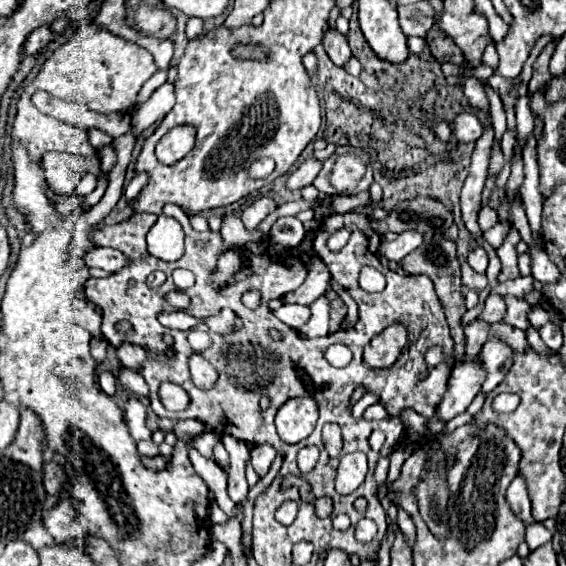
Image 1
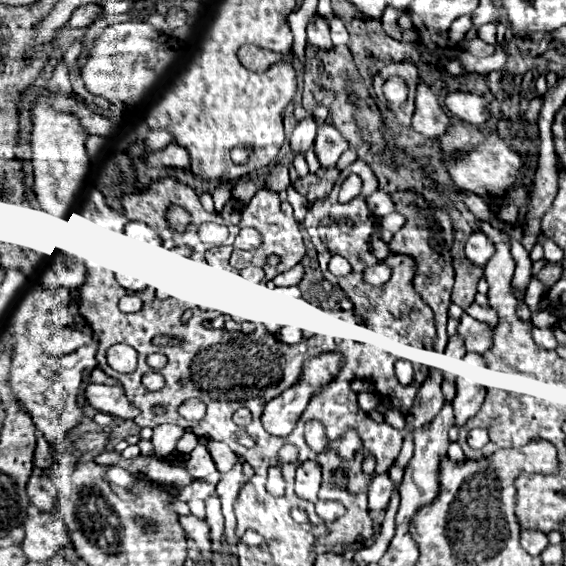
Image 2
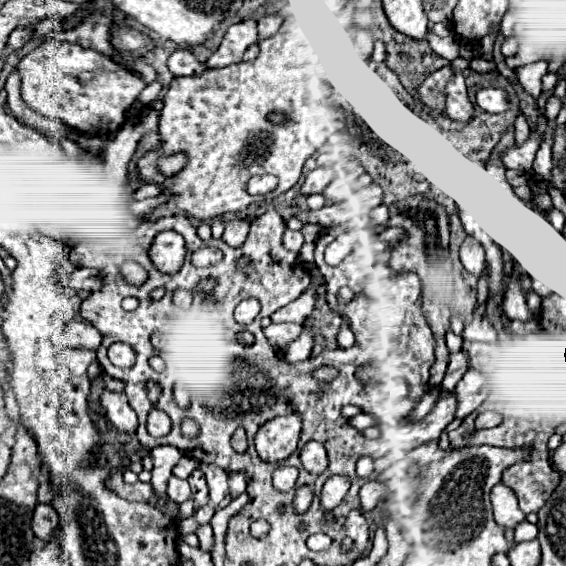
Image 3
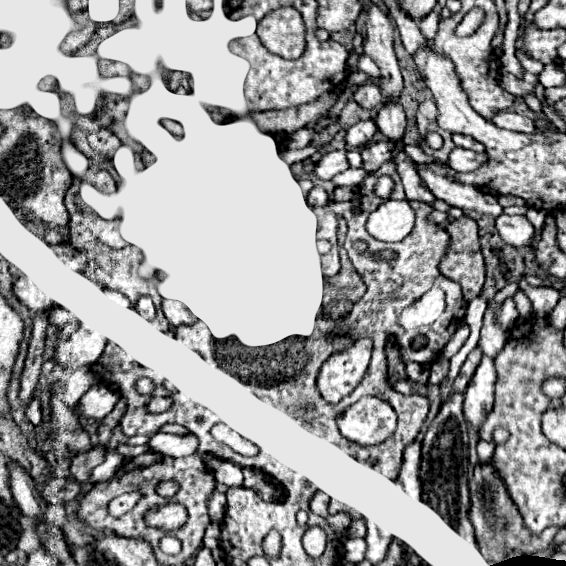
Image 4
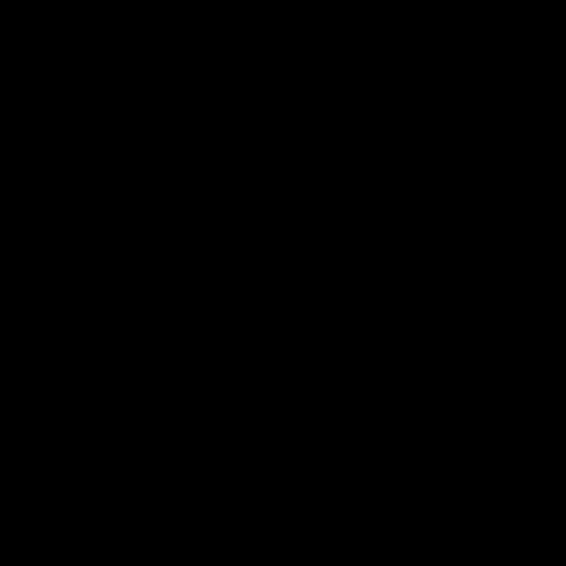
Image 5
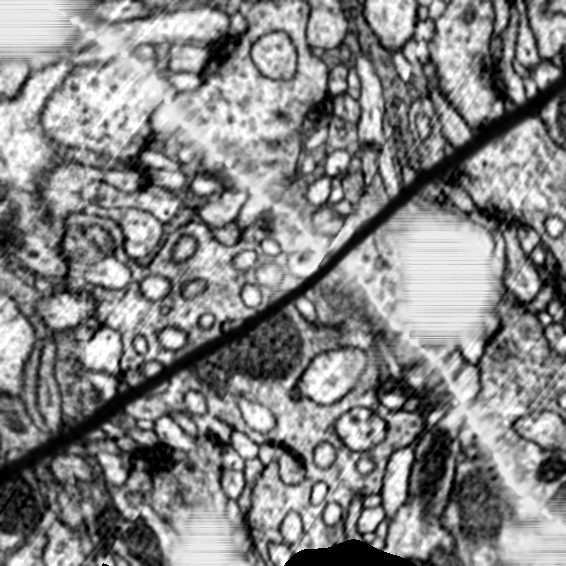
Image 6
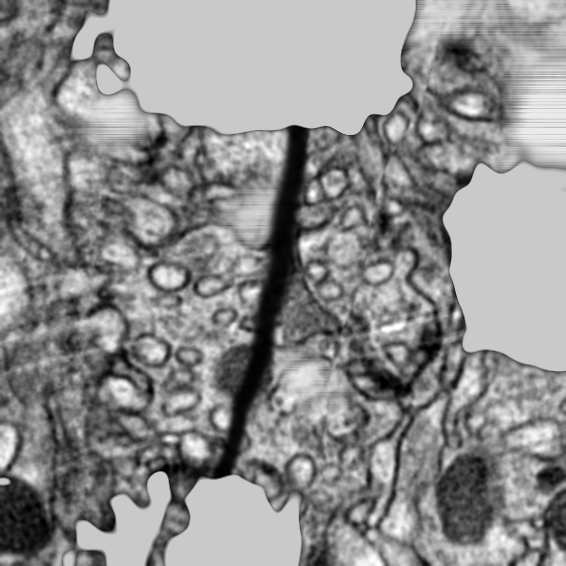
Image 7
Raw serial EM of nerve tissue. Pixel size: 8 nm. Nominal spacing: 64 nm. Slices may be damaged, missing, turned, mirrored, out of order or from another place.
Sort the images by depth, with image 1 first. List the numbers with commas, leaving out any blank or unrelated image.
1, 3, 2, 7, 6, 4

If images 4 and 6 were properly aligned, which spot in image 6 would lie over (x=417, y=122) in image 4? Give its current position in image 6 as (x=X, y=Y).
(x=409, y=130)

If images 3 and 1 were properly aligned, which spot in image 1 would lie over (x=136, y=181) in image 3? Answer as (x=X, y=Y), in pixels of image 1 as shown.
(x=145, y=166)

